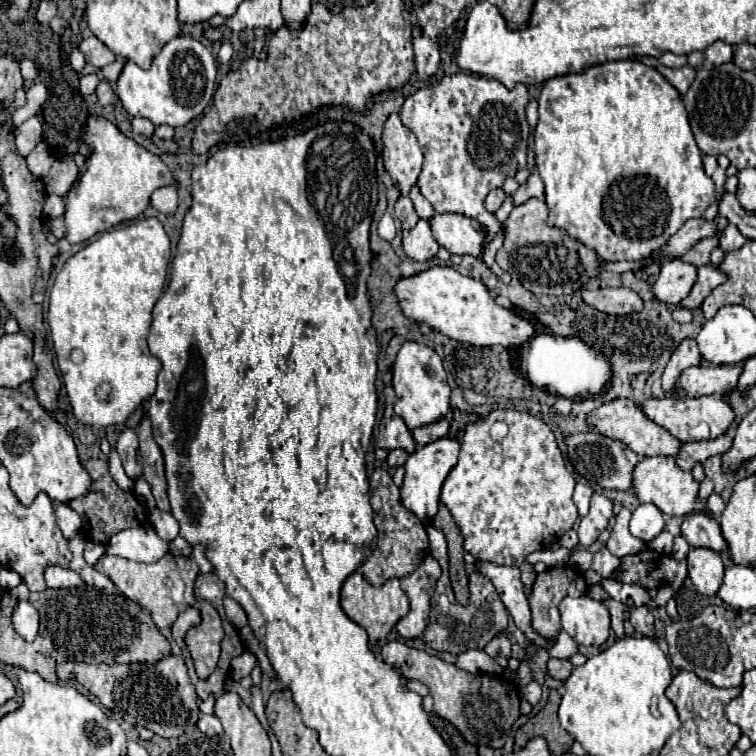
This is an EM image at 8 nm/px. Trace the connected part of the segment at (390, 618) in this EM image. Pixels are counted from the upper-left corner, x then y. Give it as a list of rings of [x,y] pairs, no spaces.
[[[353,572],[341,588],[341,608],[353,622],[357,622],[361,628],[365,628],[369,642],[375,644],[379,640],[385,640],[387,634],[391,632],[391,628],[397,624],[397,620],[409,612],[409,600],[407,600],[405,592],[401,590],[397,578],[391,578],[383,586],[375,588],[363,578],[361,572]]]

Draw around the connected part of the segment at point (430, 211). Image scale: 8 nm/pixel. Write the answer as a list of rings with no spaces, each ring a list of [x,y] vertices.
[[[417,184],[411,188],[411,192],[409,192],[409,198],[411,198],[411,202],[413,202],[413,206],[415,206],[415,212],[421,216],[421,218],[425,218],[425,220],[429,220],[433,214],[435,214],[435,208],[425,200],[425,196],[421,196],[421,192],[419,192],[419,188],[417,188]]]

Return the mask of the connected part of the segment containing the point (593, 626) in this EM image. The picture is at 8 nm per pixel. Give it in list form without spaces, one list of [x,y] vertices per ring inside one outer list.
[[[563,598],[559,604],[561,614],[561,626],[563,630],[583,646],[601,646],[611,632],[611,620],[607,608],[589,598]]]

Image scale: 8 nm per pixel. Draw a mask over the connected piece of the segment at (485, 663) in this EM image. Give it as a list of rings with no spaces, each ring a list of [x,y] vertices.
[[[467,650],[459,654],[455,666],[459,666],[459,670],[467,670],[469,674],[503,674],[503,668],[483,650]]]

